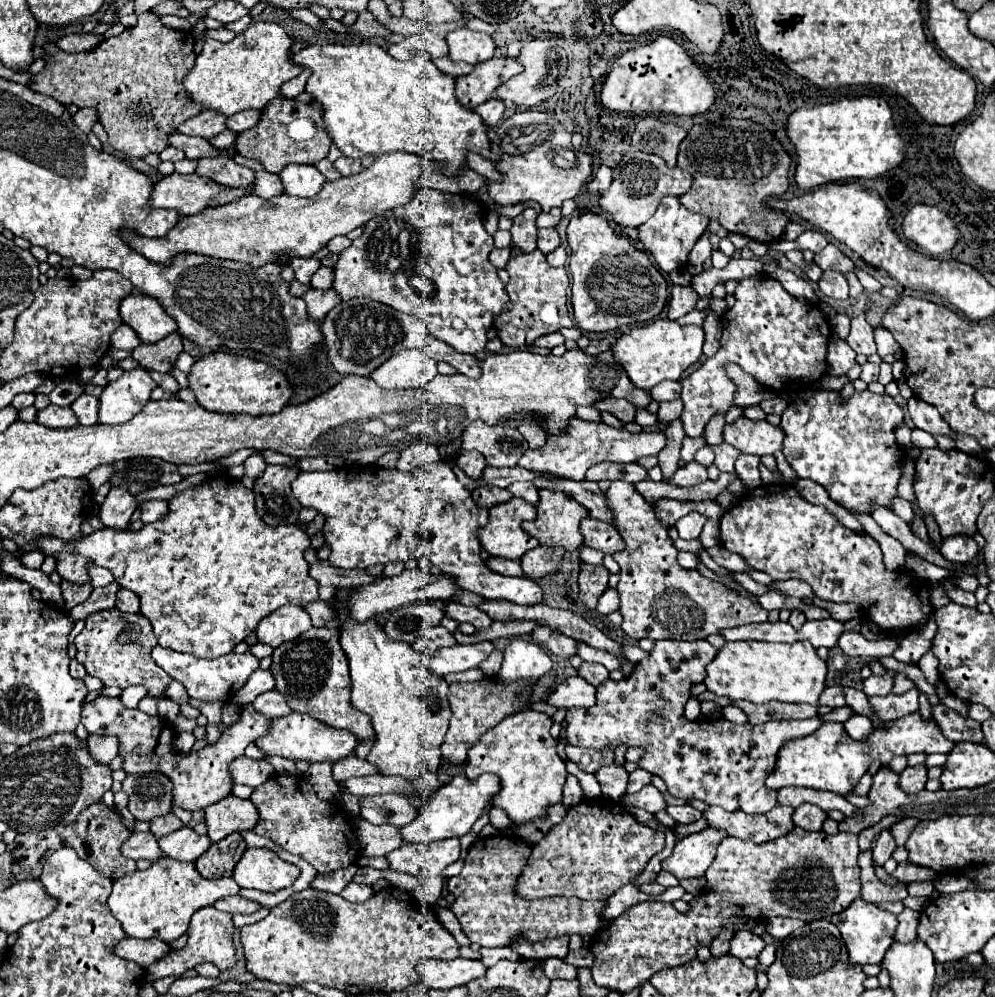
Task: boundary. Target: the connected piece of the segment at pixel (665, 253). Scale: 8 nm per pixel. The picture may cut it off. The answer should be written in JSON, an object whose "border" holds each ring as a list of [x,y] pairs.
{"border":[[[669,195],[659,203],[655,215],[649,221],[645,221],[641,227],[637,227],[639,243],[655,259],[655,263],[661,271],[671,273],[671,271],[683,269],[687,265],[687,255],[693,249],[693,245],[697,243],[697,239],[701,237],[701,233],[705,231],[707,223],[709,223],[709,219],[705,219],[705,215],[697,215],[697,213],[687,211],[679,203],[679,197]]]}

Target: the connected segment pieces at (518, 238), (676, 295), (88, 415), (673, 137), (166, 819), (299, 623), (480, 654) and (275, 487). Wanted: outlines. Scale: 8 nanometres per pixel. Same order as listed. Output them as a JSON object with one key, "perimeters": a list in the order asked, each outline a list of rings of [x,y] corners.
{"perimeters":[[[[527,207],[521,215],[513,219],[511,235],[513,235],[513,245],[519,247],[525,253],[531,253],[537,249],[537,227],[535,227],[537,211],[533,207]]],[[[675,285],[671,289],[671,301],[669,301],[669,319],[675,321],[683,315],[687,315],[689,311],[695,309],[695,303],[697,303],[697,293],[691,289],[691,285],[687,287],[679,287]]],[[[83,393],[79,399],[75,399],[71,403],[71,409],[81,425],[95,425],[97,423],[97,405],[99,405],[97,397]]],[[[645,117],[637,123],[637,129],[633,133],[633,149],[655,153],[665,159],[667,167],[677,165],[677,151],[681,141],[685,139],[685,131],[673,123],[661,123],[659,119]]],[[[167,813],[163,817],[157,817],[151,821],[151,833],[157,835],[157,837],[163,837],[163,835],[169,835],[171,831],[177,831],[183,827],[183,821],[177,819],[173,813]]],[[[281,607],[281,611],[275,611],[269,615],[269,619],[261,621],[261,627],[257,627],[255,635],[261,643],[267,643],[271,647],[279,647],[285,641],[297,639],[303,631],[311,627],[311,619],[305,609],[301,607]]],[[[481,641],[473,645],[453,645],[441,649],[437,651],[437,655],[431,657],[431,671],[443,677],[449,673],[459,673],[479,667],[479,663],[483,663],[493,653],[493,649],[495,647],[491,641]]],[[[267,465],[261,479],[255,481],[255,505],[259,517],[267,525],[297,523],[301,503],[291,491],[291,483],[299,475],[299,469],[287,469],[283,465]]]]}

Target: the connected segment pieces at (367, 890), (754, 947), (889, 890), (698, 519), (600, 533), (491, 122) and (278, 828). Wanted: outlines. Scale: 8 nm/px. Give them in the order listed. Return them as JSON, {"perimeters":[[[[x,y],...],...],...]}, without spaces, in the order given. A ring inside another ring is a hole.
{"perimeters":[[[[349,883],[343,893],[341,893],[347,901],[353,901],[353,903],[365,903],[371,895],[373,895],[373,889],[369,885],[357,885],[357,883]]],[[[737,931],[735,937],[731,939],[731,949],[729,953],[739,957],[739,959],[747,959],[747,957],[757,957],[765,947],[765,941],[751,933],[751,931]]],[[[871,851],[859,853],[859,867],[861,867],[861,897],[869,903],[881,903],[881,901],[903,901],[907,897],[905,883],[901,885],[885,885],[877,879],[873,869]]],[[[693,509],[691,513],[687,513],[685,517],[681,517],[681,519],[675,523],[675,527],[677,527],[677,531],[679,531],[679,537],[681,537],[681,539],[695,539],[695,537],[699,537],[705,519],[707,519],[707,517],[701,515],[701,513],[695,511],[695,509]]],[[[585,517],[581,521],[581,533],[585,537],[585,545],[593,547],[593,549],[599,549],[603,553],[617,553],[621,551],[621,547],[625,545],[623,537],[619,535],[619,531],[611,525],[611,523],[605,523],[601,519],[593,519],[593,517]]],[[[489,99],[487,103],[481,103],[475,109],[475,113],[483,119],[487,127],[495,127],[503,119],[503,111],[505,111],[505,105],[499,99]]],[[[273,775],[263,785],[255,787],[249,799],[259,811],[259,821],[255,823],[253,833],[275,841],[281,849],[293,855],[299,855],[321,875],[357,863],[361,847],[347,811],[343,811],[341,803],[321,799],[305,777]]]]}

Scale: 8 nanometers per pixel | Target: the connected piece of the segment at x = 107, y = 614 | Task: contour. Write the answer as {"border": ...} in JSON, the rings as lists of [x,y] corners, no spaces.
{"border":[[[117,609],[97,611],[85,619],[85,629],[75,637],[77,661],[87,669],[91,677],[103,681],[105,687],[127,689],[131,685],[143,685],[147,695],[155,701],[165,699],[165,689],[173,681],[151,659],[151,649],[157,645],[151,623],[141,613],[123,613]]]}

